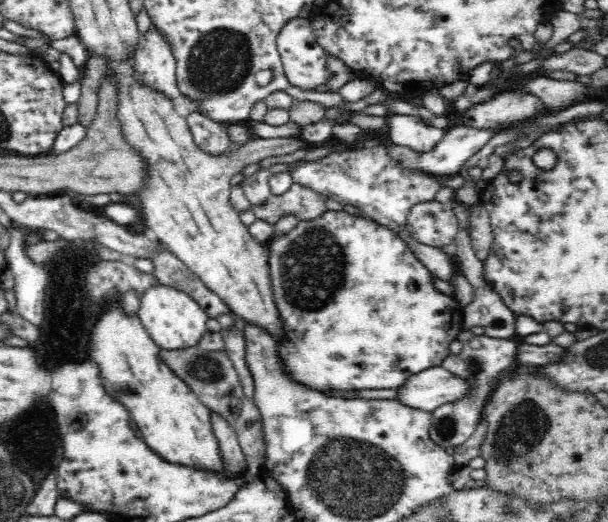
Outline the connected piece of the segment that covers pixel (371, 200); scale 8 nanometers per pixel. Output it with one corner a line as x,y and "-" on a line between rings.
381,144
371,148
347,148
330,152
316,161
300,162
289,174
294,183
305,185
343,205
354,205
360,209
360,213
393,229
434,277
452,285
451,295
454,295
453,279
460,275
456,256
444,252
442,248
430,247
414,239
406,227
406,221
411,207
424,201
434,201
441,187
451,187
455,191
460,189
465,180
459,173
436,176
414,171
399,159
393,159
387,146

